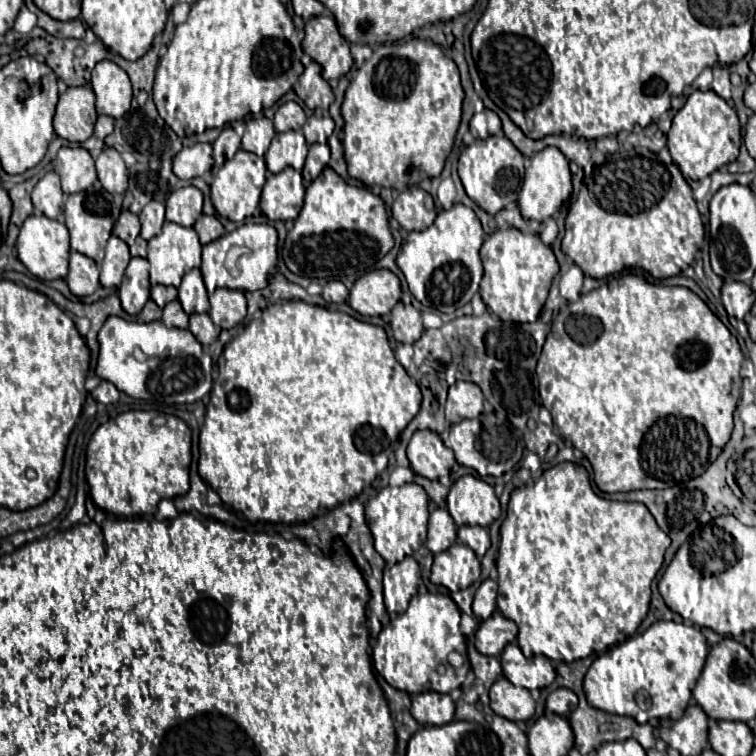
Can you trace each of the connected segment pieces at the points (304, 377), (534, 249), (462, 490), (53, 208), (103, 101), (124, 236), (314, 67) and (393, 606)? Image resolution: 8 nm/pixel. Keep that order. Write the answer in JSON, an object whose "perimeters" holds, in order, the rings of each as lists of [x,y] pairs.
{"perimeters":[[[[277,302],[267,306],[259,318],[251,320],[245,330],[223,348],[217,360],[217,368],[219,374],[211,388],[211,400],[207,404],[205,422],[199,436],[199,474],[221,496],[223,504],[229,504],[233,510],[243,512],[251,522],[305,522],[313,518],[319,508],[331,508],[355,496],[361,486],[359,480],[375,480],[379,472],[387,468],[389,456],[393,452],[393,442],[415,418],[421,404],[421,390],[417,382],[409,378],[405,368],[397,362],[395,352],[391,350],[387,334],[381,326],[373,326],[345,312],[331,312],[323,306],[313,306],[307,302]]],[[[505,228],[505,230],[497,230],[485,238],[485,242],[481,246],[481,260],[483,260],[485,274],[481,280],[479,294],[481,294],[483,302],[487,304],[487,308],[491,308],[491,312],[497,314],[505,322],[535,322],[547,300],[551,282],[553,282],[555,274],[559,272],[559,264],[555,260],[553,250],[549,246],[545,246],[537,234],[523,234],[517,228]]],[[[471,474],[451,486],[447,508],[457,526],[489,526],[501,514],[493,486]]],[[[47,172],[33,188],[33,206],[47,218],[57,218],[63,212],[63,192],[55,172]]],[[[101,60],[93,68],[91,86],[97,94],[97,114],[121,118],[131,106],[131,82],[123,68],[111,60]]],[[[123,210],[121,212],[121,216],[119,216],[119,220],[115,222],[115,226],[113,226],[113,234],[115,236],[119,236],[121,240],[125,240],[127,244],[131,244],[131,242],[135,242],[135,238],[139,236],[139,218],[137,218],[137,214],[133,214],[133,212],[129,212],[129,210]]],[[[311,62],[305,72],[299,76],[293,90],[305,102],[307,108],[327,110],[333,102],[333,92],[329,82],[321,76],[321,68],[317,62]]],[[[413,556],[385,570],[383,588],[385,588],[385,606],[389,612],[401,614],[407,610],[411,596],[417,594],[419,578],[421,578],[419,564]]]]}

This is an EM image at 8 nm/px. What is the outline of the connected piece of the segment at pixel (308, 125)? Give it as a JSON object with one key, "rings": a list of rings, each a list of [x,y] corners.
{"rings":[[[312,115],[302,127],[303,135],[308,145],[314,142],[326,143],[335,128],[335,122],[330,116],[317,117]]]}

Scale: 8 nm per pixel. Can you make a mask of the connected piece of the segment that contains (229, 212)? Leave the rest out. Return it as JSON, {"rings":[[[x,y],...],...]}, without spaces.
{"rings":[[[239,150],[231,160],[227,160],[223,164],[223,168],[217,172],[215,180],[211,182],[211,202],[217,210],[219,216],[241,222],[247,216],[251,216],[259,204],[259,196],[261,196],[261,188],[265,184],[265,174],[267,174],[267,166],[265,160],[259,158],[257,154]]]}

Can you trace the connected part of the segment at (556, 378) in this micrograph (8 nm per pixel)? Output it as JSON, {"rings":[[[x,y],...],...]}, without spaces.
{"rings":[[[623,274],[613,278],[611,282],[583,294],[577,302],[567,304],[557,318],[553,320],[553,328],[545,340],[541,358],[539,358],[536,373],[539,380],[539,396],[543,406],[551,412],[553,424],[559,434],[569,440],[575,448],[579,448],[585,458],[593,466],[593,480],[601,492],[631,492],[643,488],[667,488],[689,482],[707,470],[707,466],[721,454],[733,430],[733,412],[741,398],[741,362],[743,352],[739,348],[737,338],[727,330],[727,326],[709,310],[709,306],[683,286],[663,286],[651,284],[647,278],[637,274]]]}

